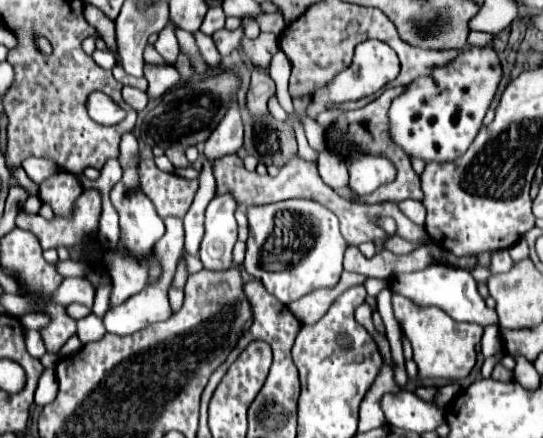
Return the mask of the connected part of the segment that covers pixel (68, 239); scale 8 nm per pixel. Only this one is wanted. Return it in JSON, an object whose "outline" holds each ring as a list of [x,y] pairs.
{"outline":[[[88,189],[84,190],[76,200],[71,221],[57,216],[52,221],[46,221],[40,215],[30,217],[20,211],[16,225],[20,229],[32,231],[38,237],[42,249],[52,249],[60,245],[70,247],[72,243],[78,243],[84,237],[98,231],[101,205],[102,199],[99,191]]]}

